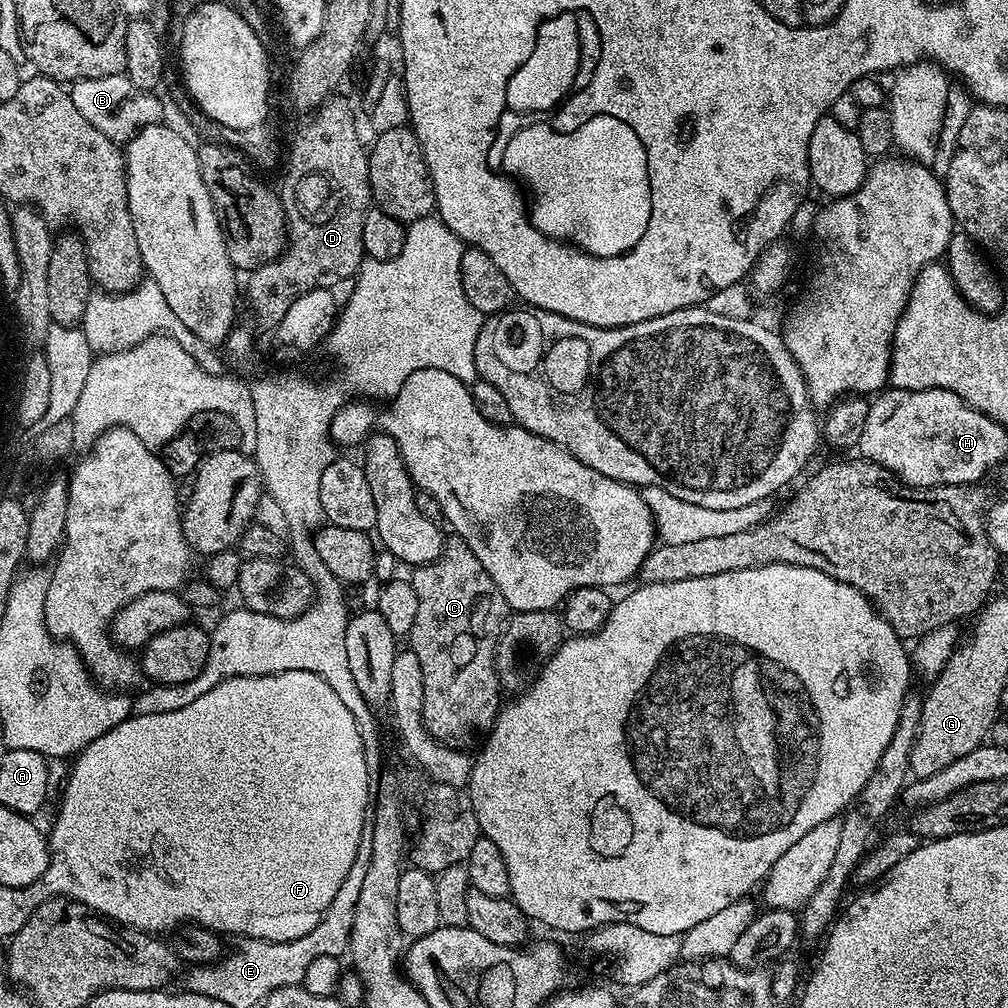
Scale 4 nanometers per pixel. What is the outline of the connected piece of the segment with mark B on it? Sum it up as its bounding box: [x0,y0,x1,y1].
[70,74,161,142]

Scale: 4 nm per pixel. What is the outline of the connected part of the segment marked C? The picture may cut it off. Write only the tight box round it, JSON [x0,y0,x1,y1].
[410,538,509,742]

